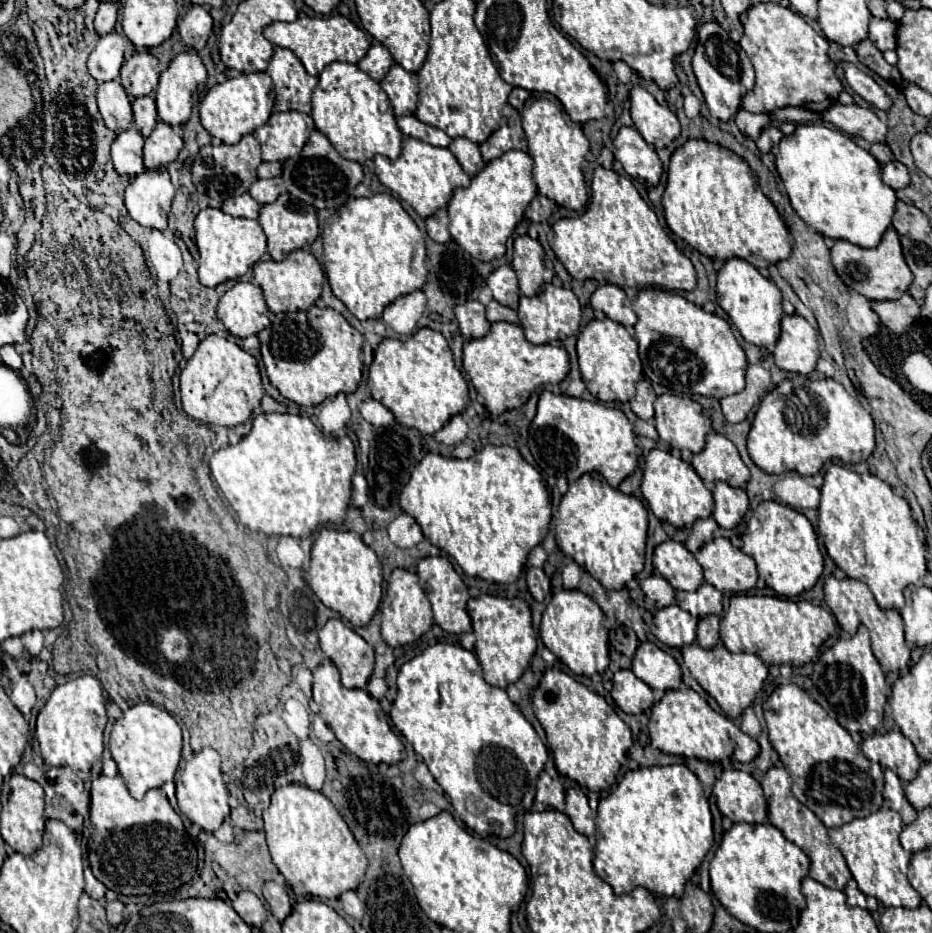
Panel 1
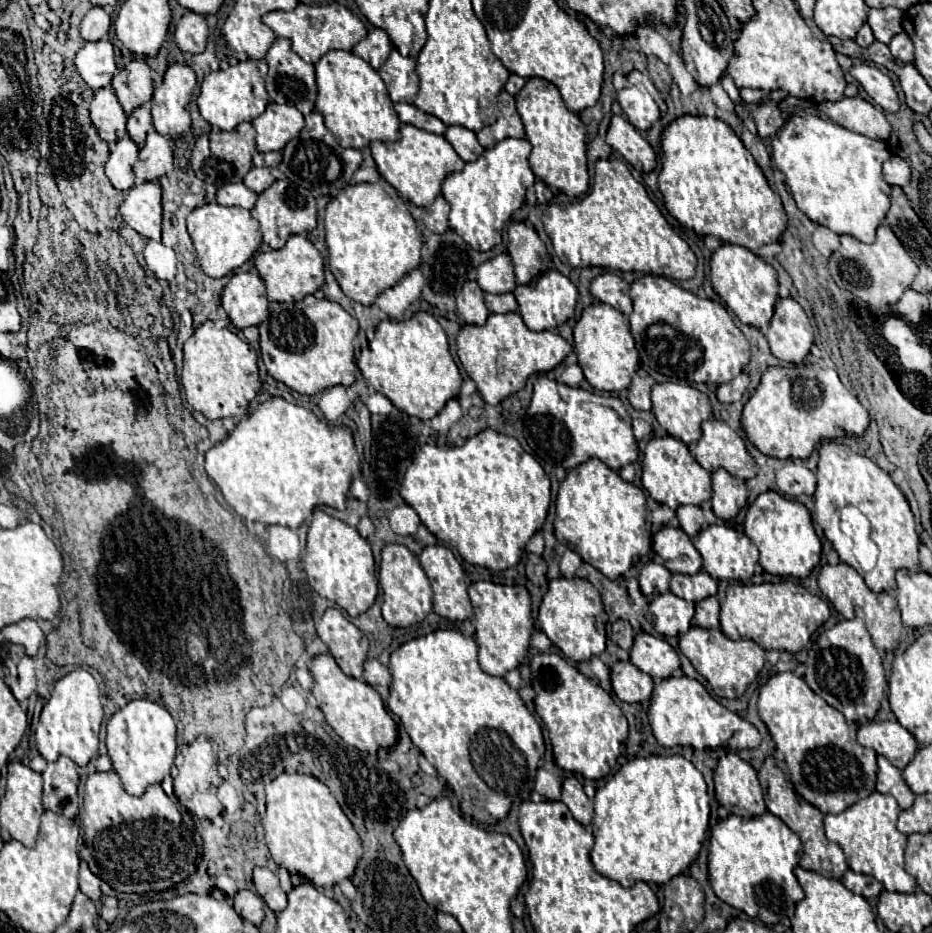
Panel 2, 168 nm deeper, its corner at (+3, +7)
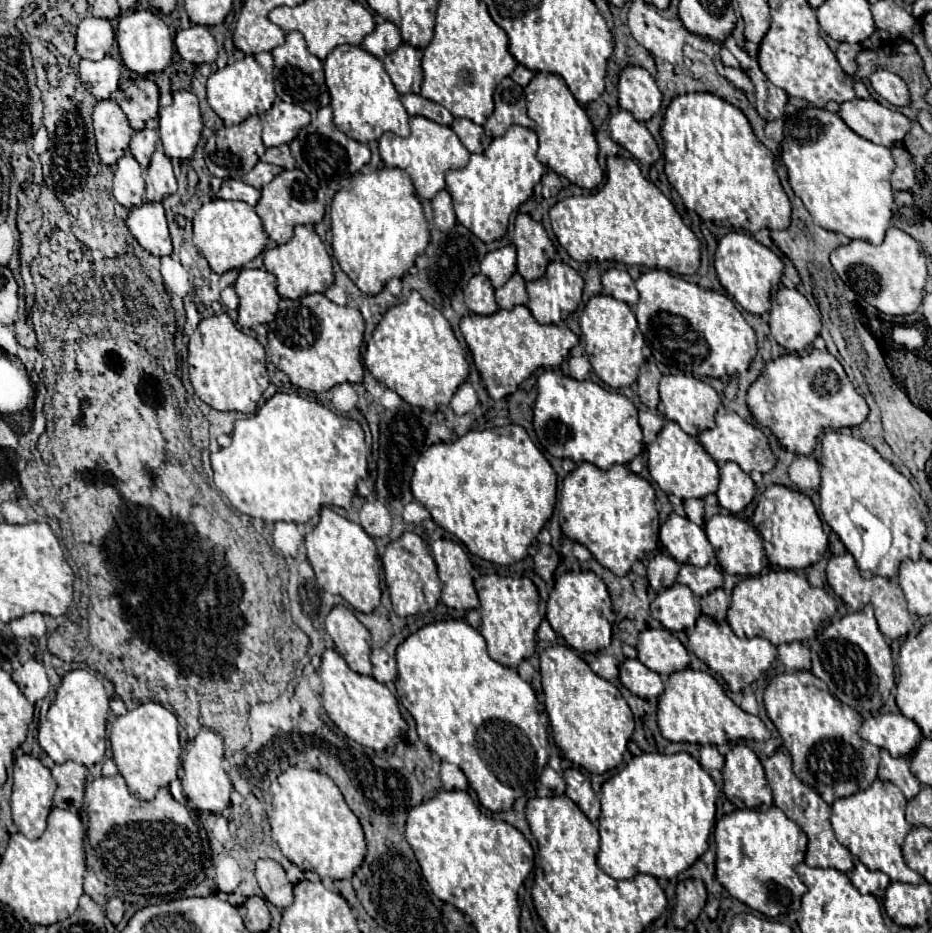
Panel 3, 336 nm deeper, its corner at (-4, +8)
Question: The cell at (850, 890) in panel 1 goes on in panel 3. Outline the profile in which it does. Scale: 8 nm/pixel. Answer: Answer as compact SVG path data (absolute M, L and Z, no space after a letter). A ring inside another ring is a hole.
M856 863L856 867L850 871L850 881L860 893L870 893L870 895L880 893L890 885L890 877L886 873L870 871L862 863Z

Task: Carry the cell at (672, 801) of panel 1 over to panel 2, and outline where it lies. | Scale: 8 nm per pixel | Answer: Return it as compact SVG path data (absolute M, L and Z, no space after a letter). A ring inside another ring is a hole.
M636 756L597 790L593 800L595 846L590 853L591 862L599 874L619 882L623 888L637 880L667 884L677 874L689 870L707 838L711 812L707 784L703 774L683 756Z

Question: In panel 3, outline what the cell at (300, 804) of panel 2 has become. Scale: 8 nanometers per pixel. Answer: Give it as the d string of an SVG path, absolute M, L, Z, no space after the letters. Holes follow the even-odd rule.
M290 765L270 787L272 793L272 839L302 871L316 871L320 877L350 879L362 865L366 841L358 817L346 805L338 785L330 777Z

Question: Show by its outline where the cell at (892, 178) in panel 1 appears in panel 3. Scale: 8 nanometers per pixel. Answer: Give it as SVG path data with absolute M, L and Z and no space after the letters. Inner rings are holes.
M892 147L892 157L896 161L896 169L892 173L892 189L910 191L916 183L914 163L912 163L910 153L904 147Z

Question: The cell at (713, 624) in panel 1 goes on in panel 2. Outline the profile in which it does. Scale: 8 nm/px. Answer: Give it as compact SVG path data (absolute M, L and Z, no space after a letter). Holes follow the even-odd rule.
M715 596L695 604L695 616L691 624L697 628L719 628L719 602Z

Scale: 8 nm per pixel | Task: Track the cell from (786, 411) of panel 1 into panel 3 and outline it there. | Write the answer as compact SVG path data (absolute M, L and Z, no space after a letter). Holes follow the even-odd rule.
M814 349L814 353L808 353L808 359L814 359L814 363L806 363L800 355L780 355L764 365L764 371L748 389L748 409L754 419L772 429L782 447L802 455L812 453L822 429L858 427L868 417L864 397L854 389L832 353Z

